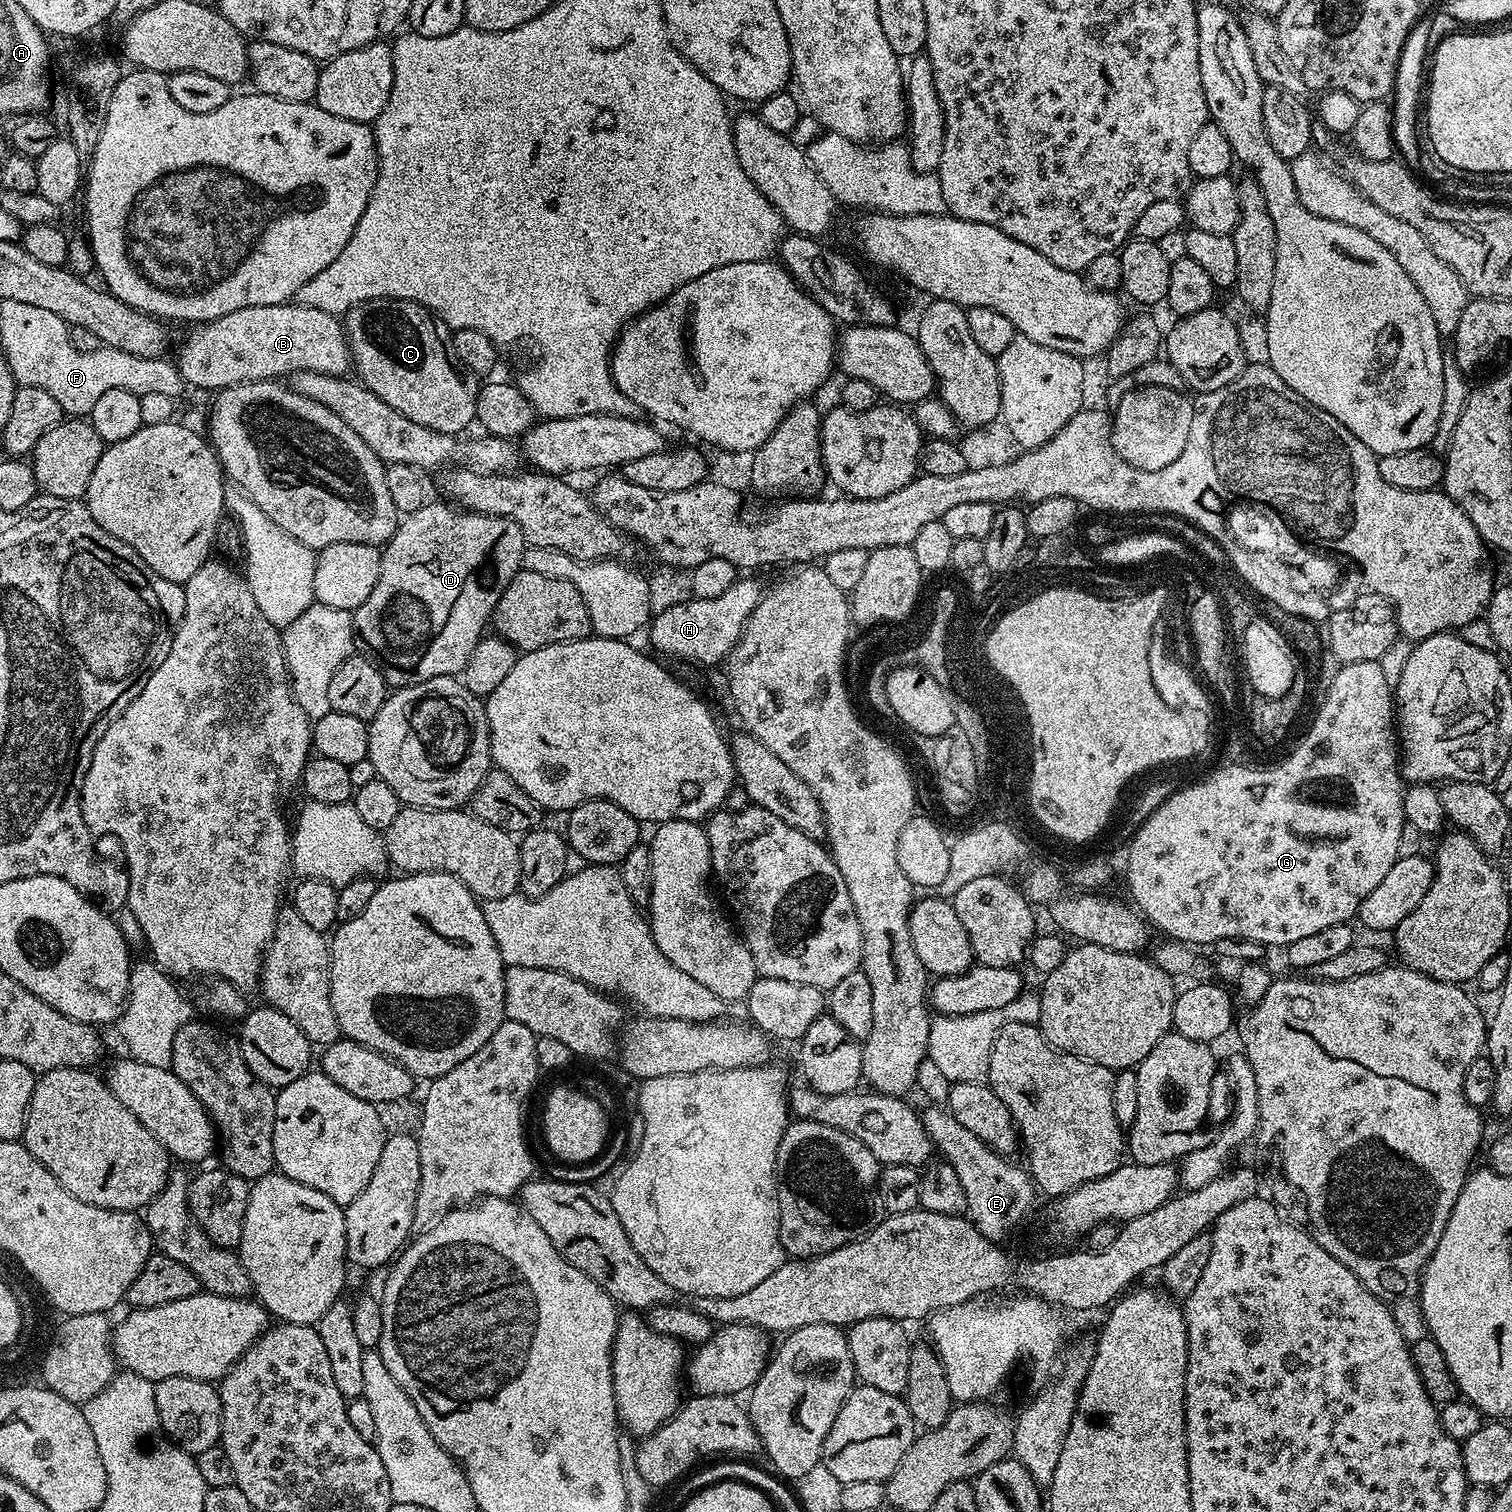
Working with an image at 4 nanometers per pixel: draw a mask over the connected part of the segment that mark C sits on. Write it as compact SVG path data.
M367 300L344 313L342 323L355 375L360 383L378 394L386 406L394 406L394 410L406 414L410 422L418 422L418 426L426 426L442 434L454 436L463 433L463 428L473 427L480 384L477 377L456 359L445 325L428 308L409 300Z

